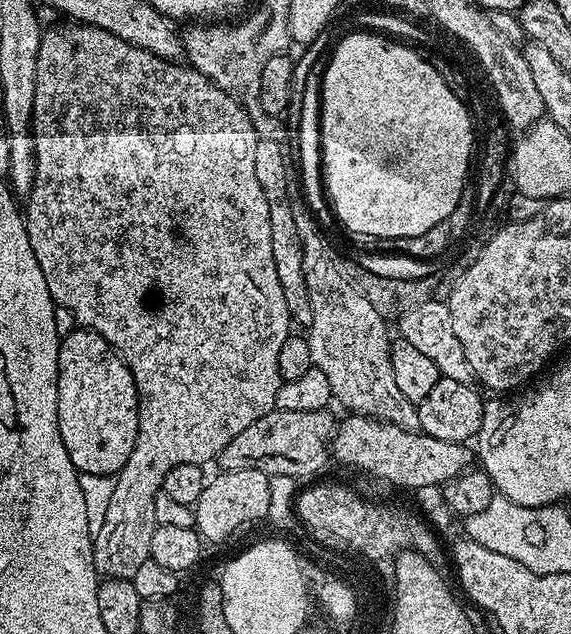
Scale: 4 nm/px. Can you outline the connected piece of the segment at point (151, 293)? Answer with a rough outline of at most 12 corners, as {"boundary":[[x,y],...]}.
{"boundary":[[43,33],[22,215],[122,358],[138,438],[97,573],[166,474],[276,408],[290,317],[226,90]]}

